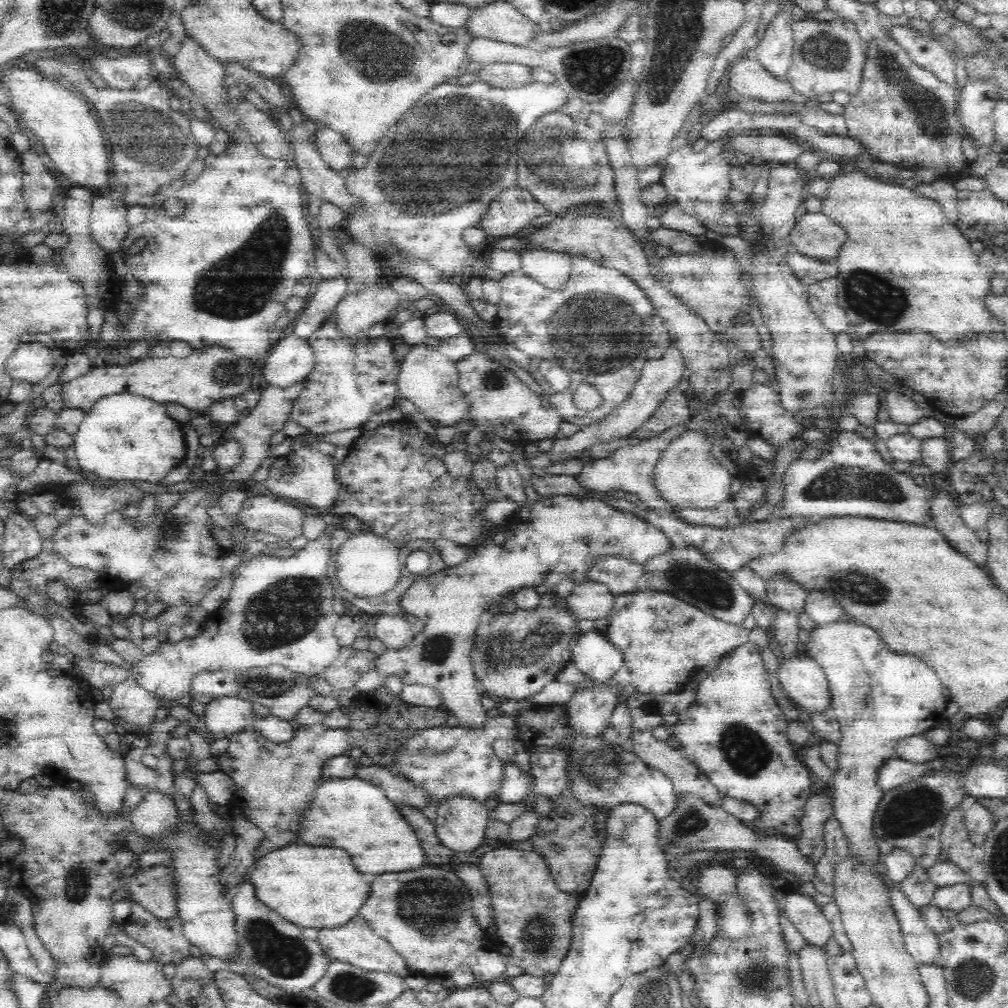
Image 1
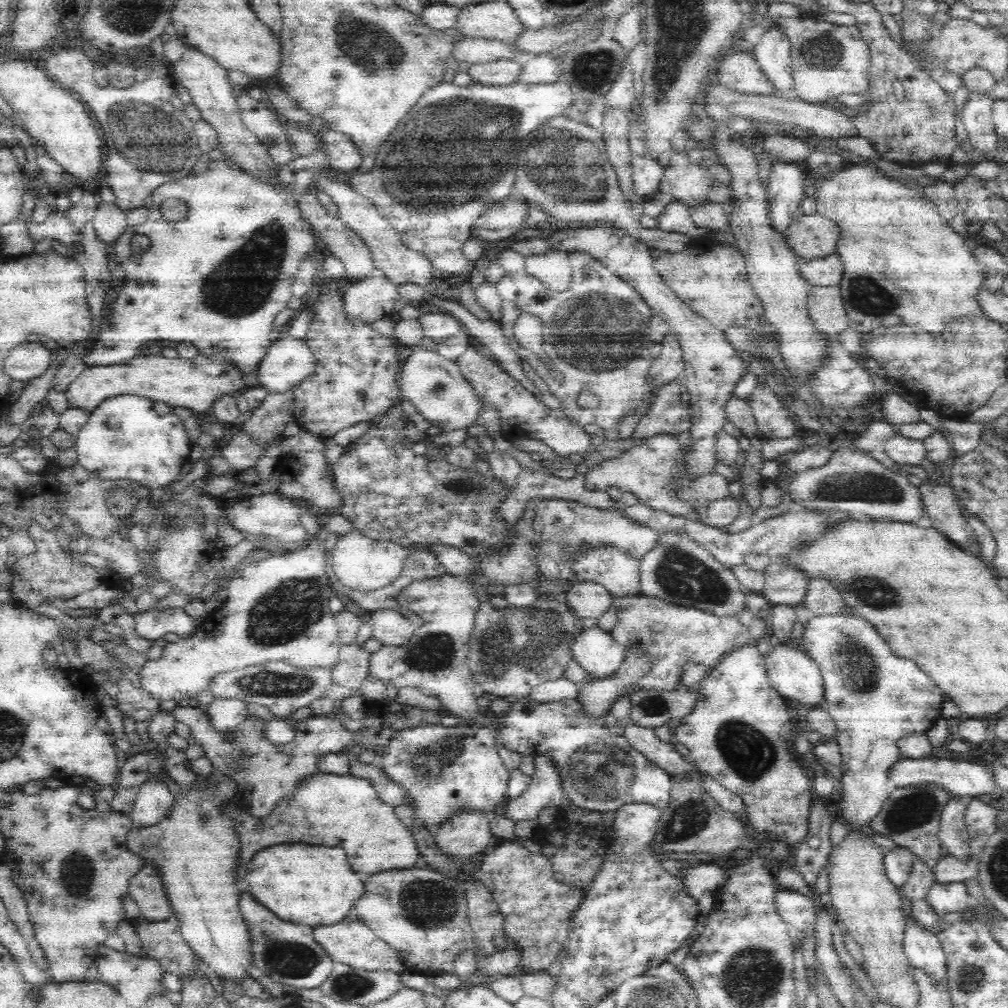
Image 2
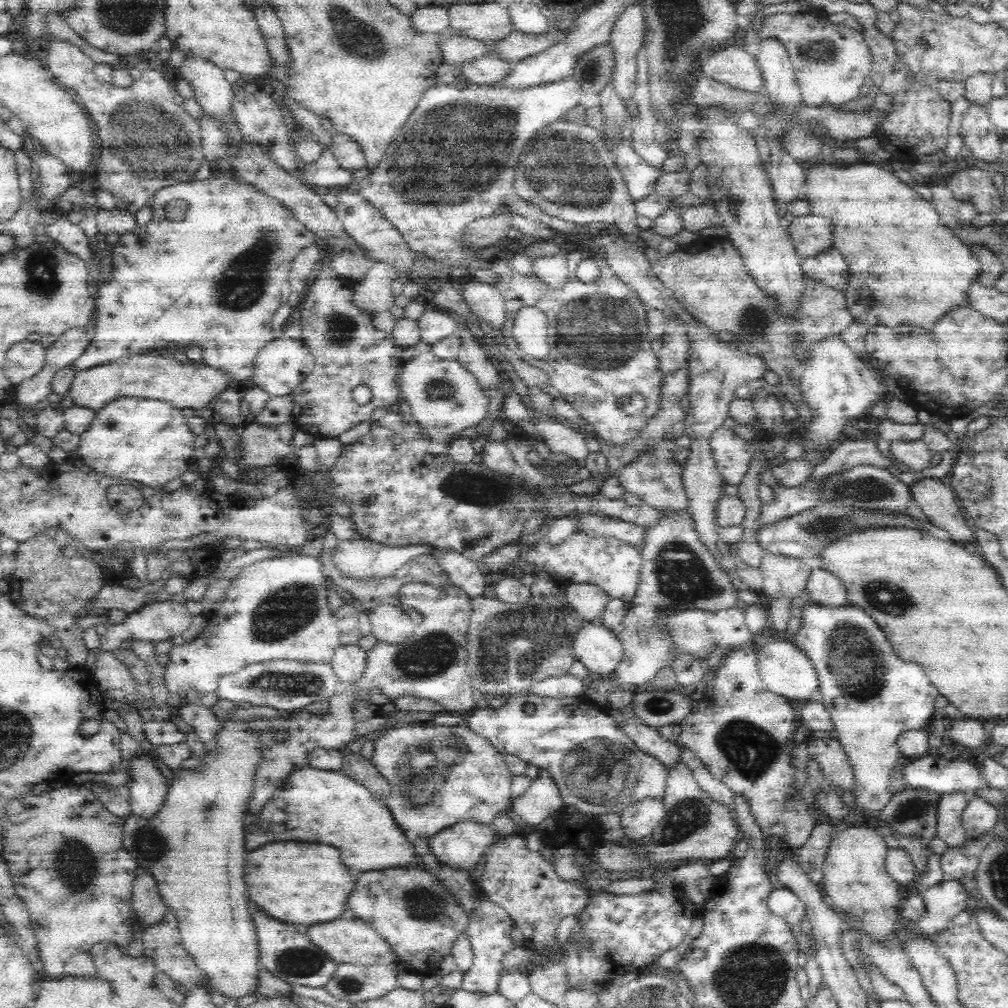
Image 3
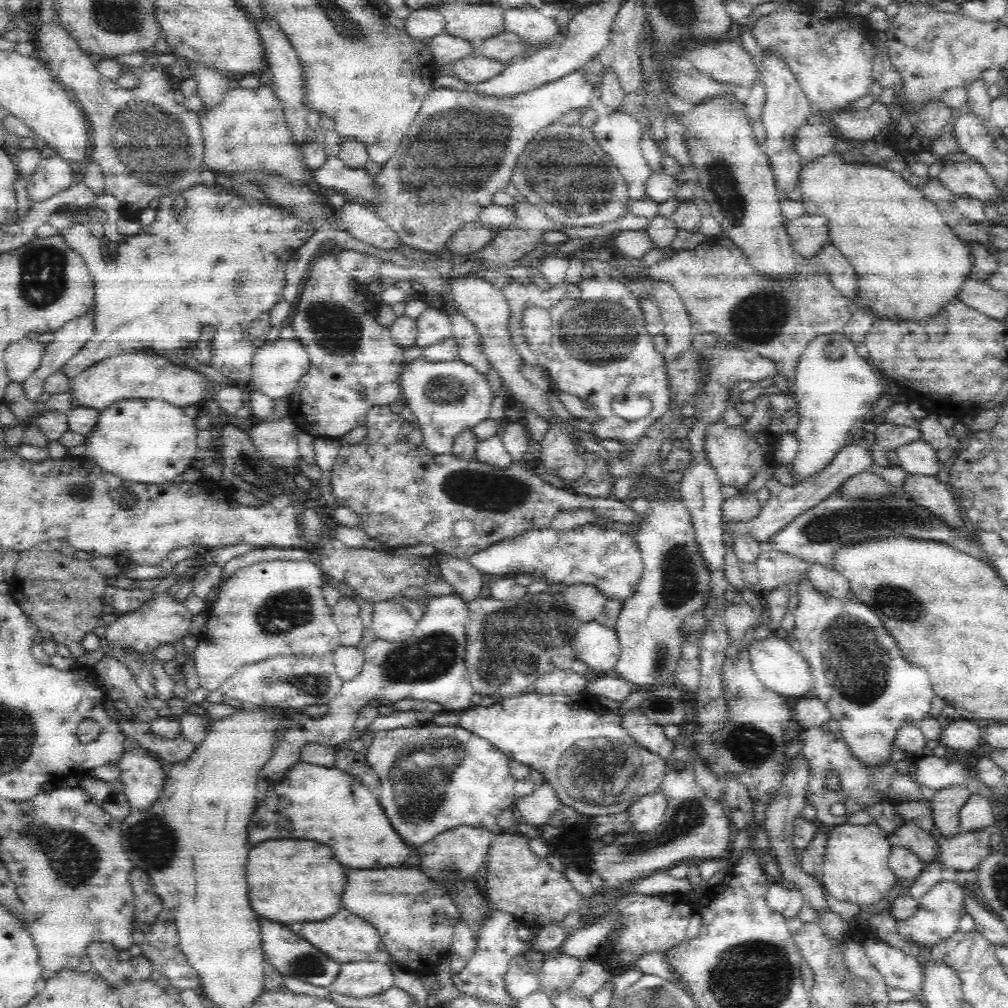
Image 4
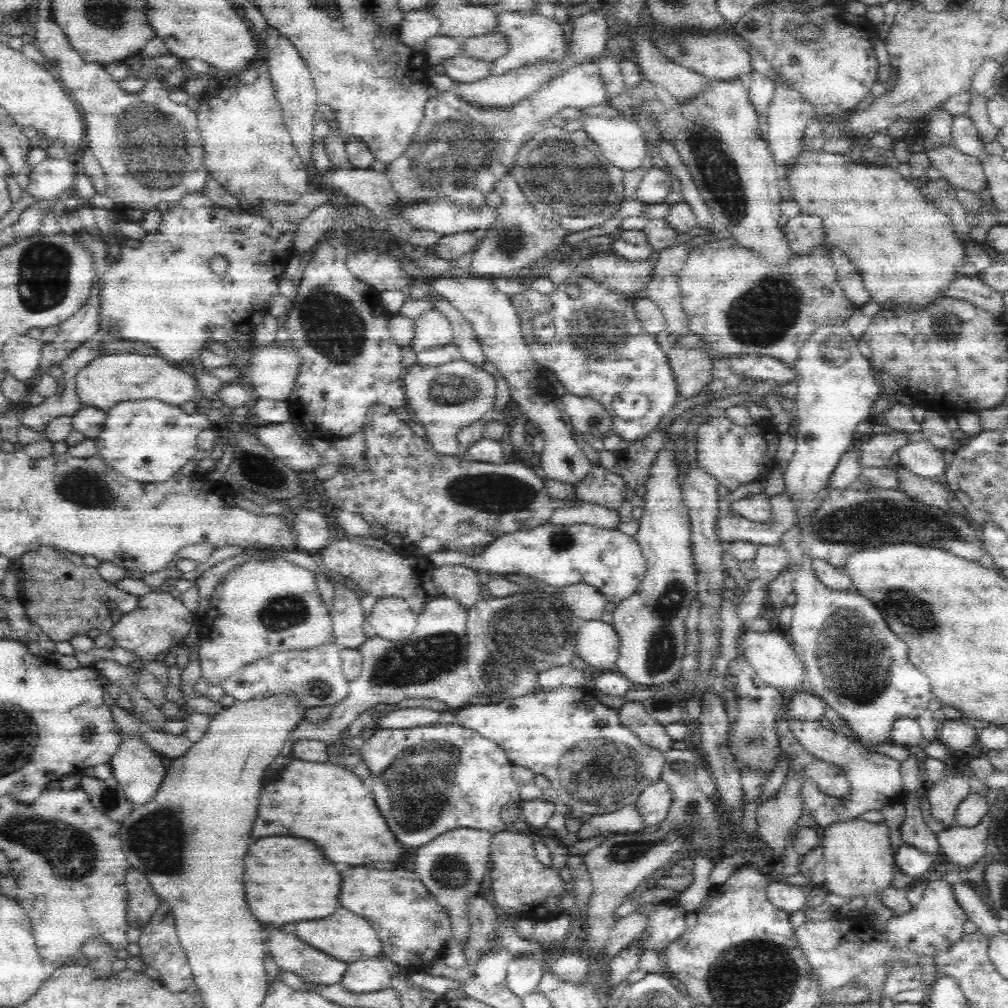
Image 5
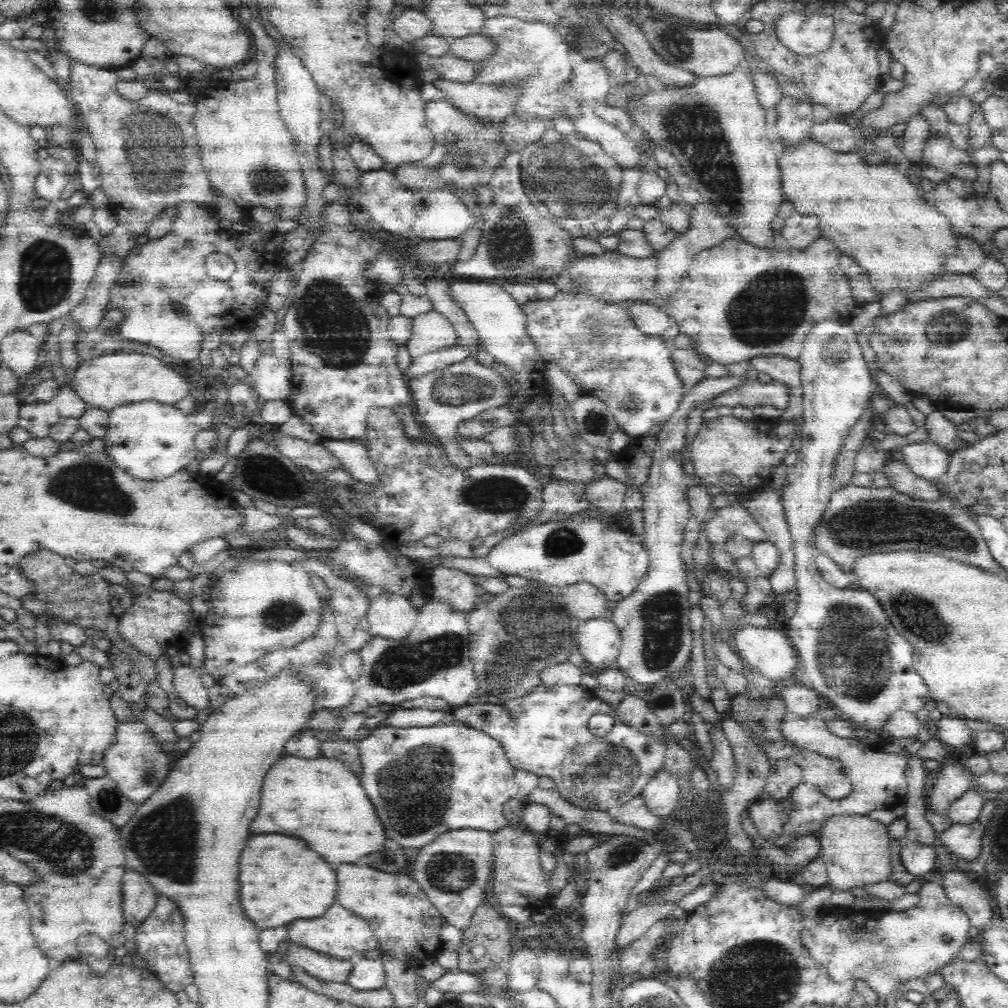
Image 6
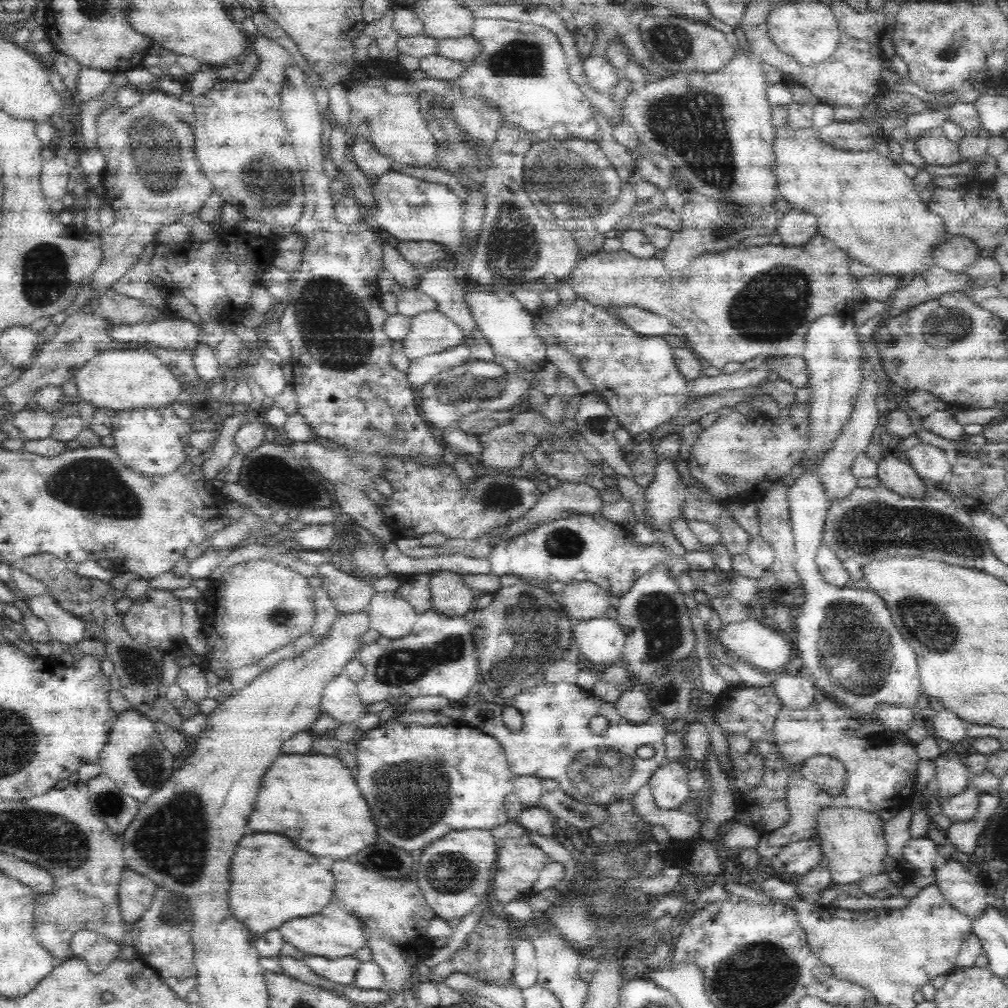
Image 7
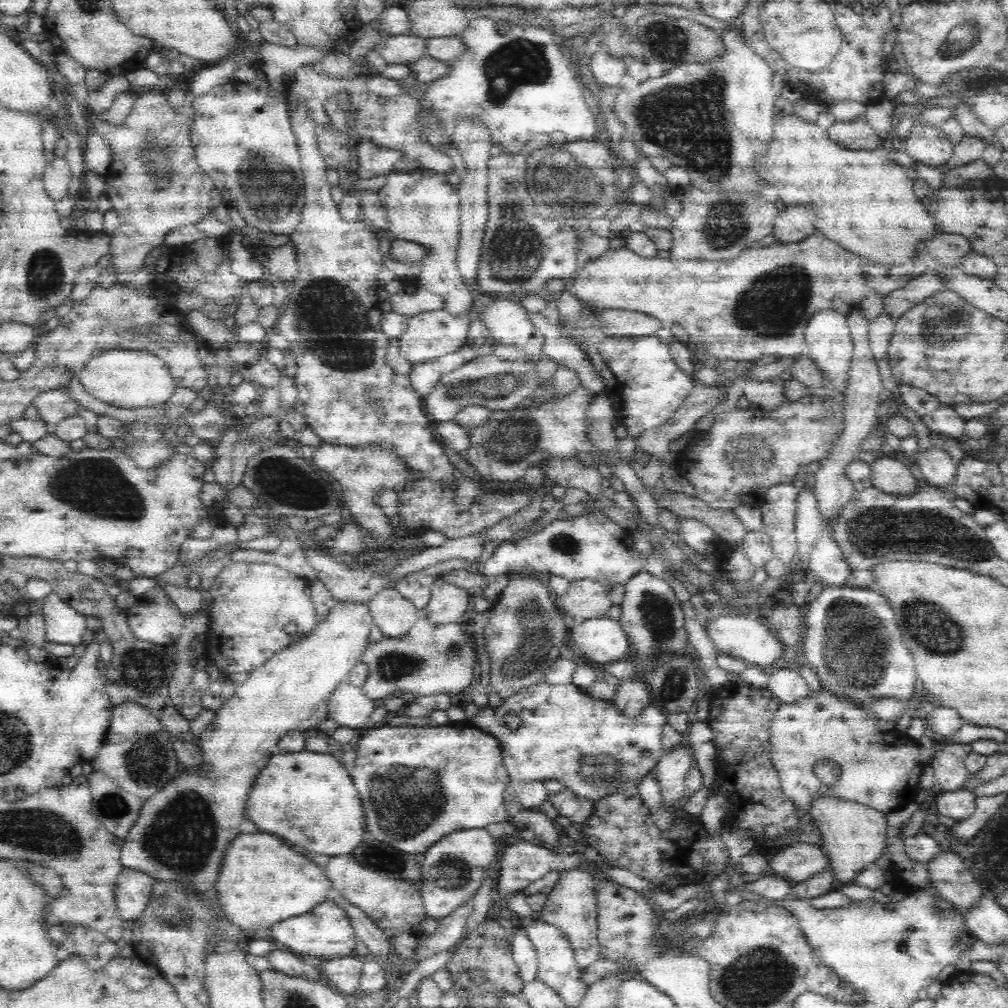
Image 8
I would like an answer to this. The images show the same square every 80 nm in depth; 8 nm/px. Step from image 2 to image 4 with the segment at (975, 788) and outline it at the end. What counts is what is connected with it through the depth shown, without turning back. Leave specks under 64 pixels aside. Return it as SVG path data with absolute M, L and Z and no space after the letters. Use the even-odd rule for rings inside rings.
M926 753L918 760L914 781L928 794L952 784L969 784L972 779L964 764L948 762Z

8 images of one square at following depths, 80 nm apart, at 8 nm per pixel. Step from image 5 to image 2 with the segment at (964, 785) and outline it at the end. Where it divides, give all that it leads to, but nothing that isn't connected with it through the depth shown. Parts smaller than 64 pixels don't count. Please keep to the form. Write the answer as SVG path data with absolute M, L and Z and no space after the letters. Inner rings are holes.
M960 796L950 798L941 812L937 833L940 845L944 845L948 854L964 859L971 852L971 840L964 822L965 812L966 804Z

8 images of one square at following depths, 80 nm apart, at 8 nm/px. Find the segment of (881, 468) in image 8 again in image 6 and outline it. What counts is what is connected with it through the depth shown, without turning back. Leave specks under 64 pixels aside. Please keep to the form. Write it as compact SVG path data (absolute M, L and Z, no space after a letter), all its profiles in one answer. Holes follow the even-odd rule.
M892 460L884 464L882 470L891 480L891 486L900 494L914 497L916 500L930 501L937 499L943 487L934 485L931 481L916 476L906 463Z

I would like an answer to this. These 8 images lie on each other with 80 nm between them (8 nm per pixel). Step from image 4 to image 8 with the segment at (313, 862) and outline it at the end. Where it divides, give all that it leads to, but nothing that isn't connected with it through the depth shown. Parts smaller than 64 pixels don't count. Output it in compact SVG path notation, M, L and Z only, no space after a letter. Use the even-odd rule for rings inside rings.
M248 832L250 834L238 834L230 842L220 864L220 874L214 882L218 904L230 922L250 936L290 916L308 912L327 900L332 888L316 864L308 862L270 834Z

